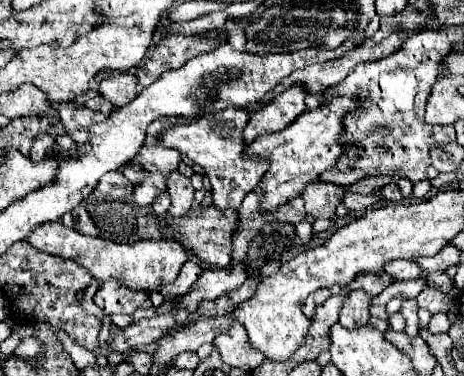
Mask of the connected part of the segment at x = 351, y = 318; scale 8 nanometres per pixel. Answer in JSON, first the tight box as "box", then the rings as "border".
{"box":[340,290,370,330],"border":[[[352,290],[346,302],[342,304],[340,324],[348,330],[368,324],[368,318],[370,318],[368,308],[370,308],[370,296],[364,290]]]}

